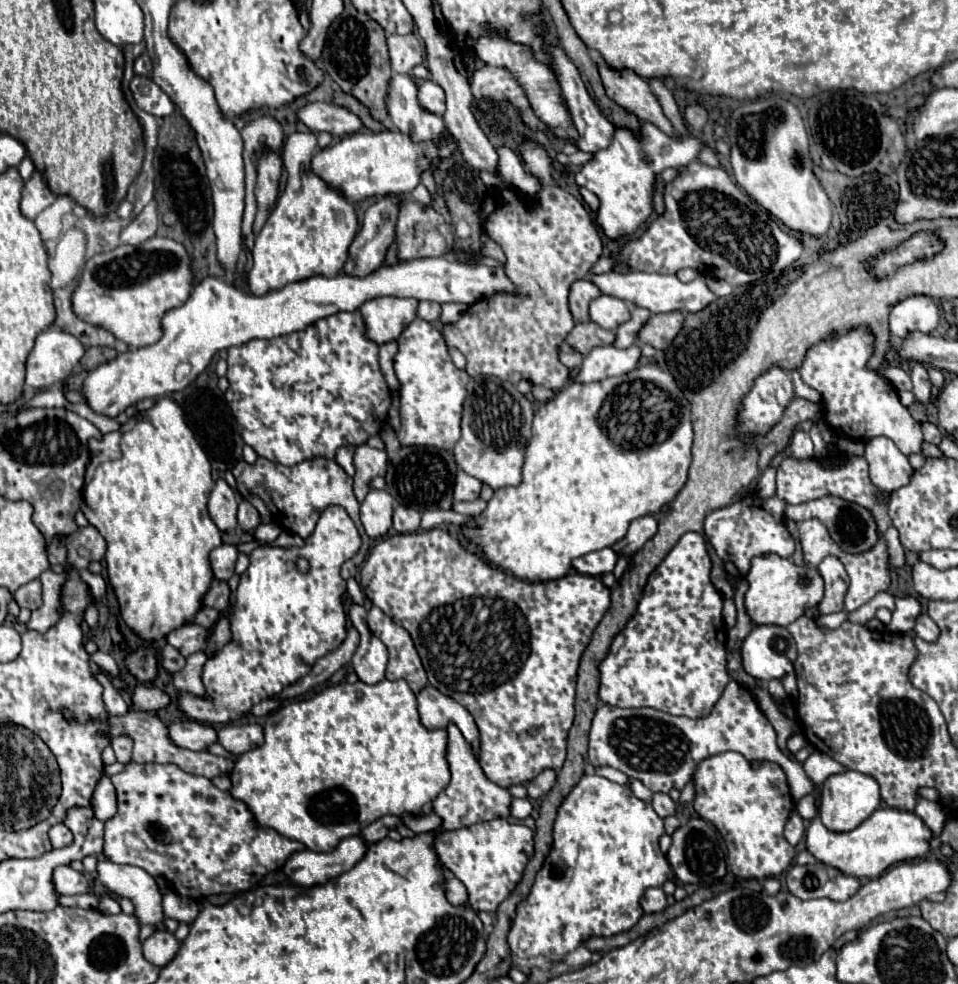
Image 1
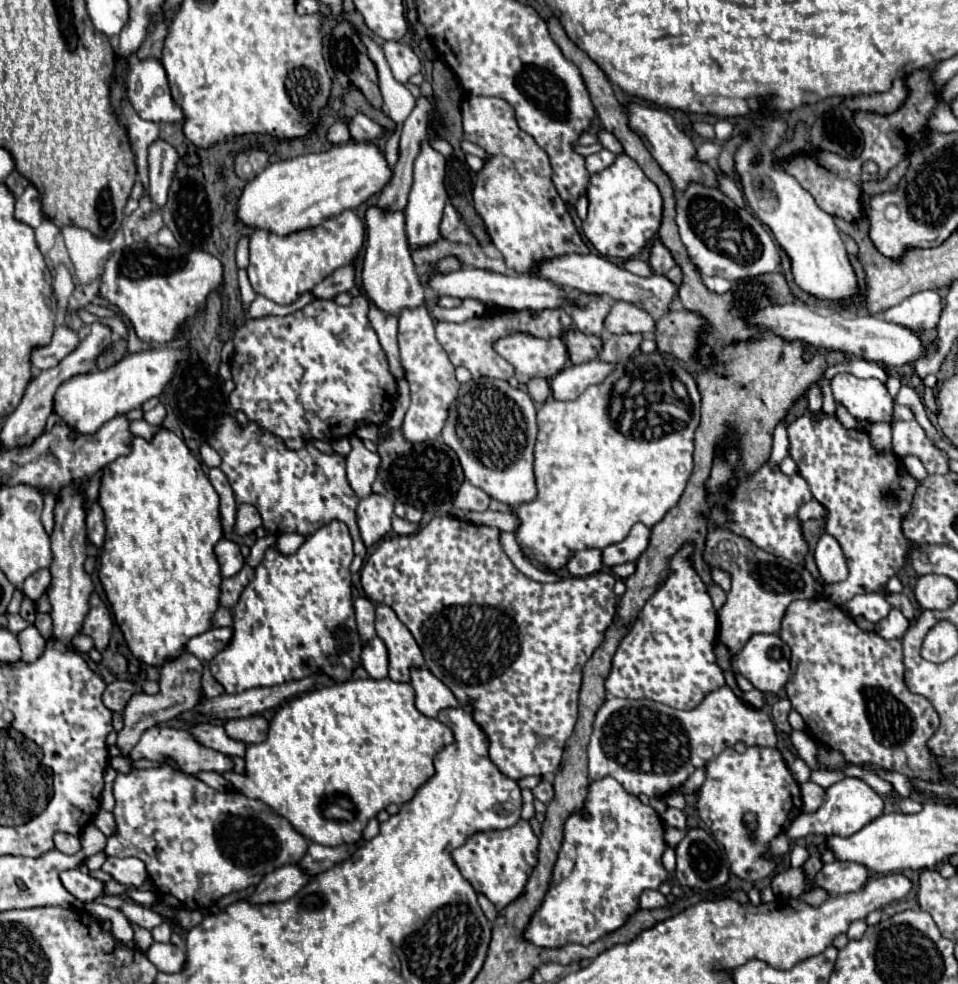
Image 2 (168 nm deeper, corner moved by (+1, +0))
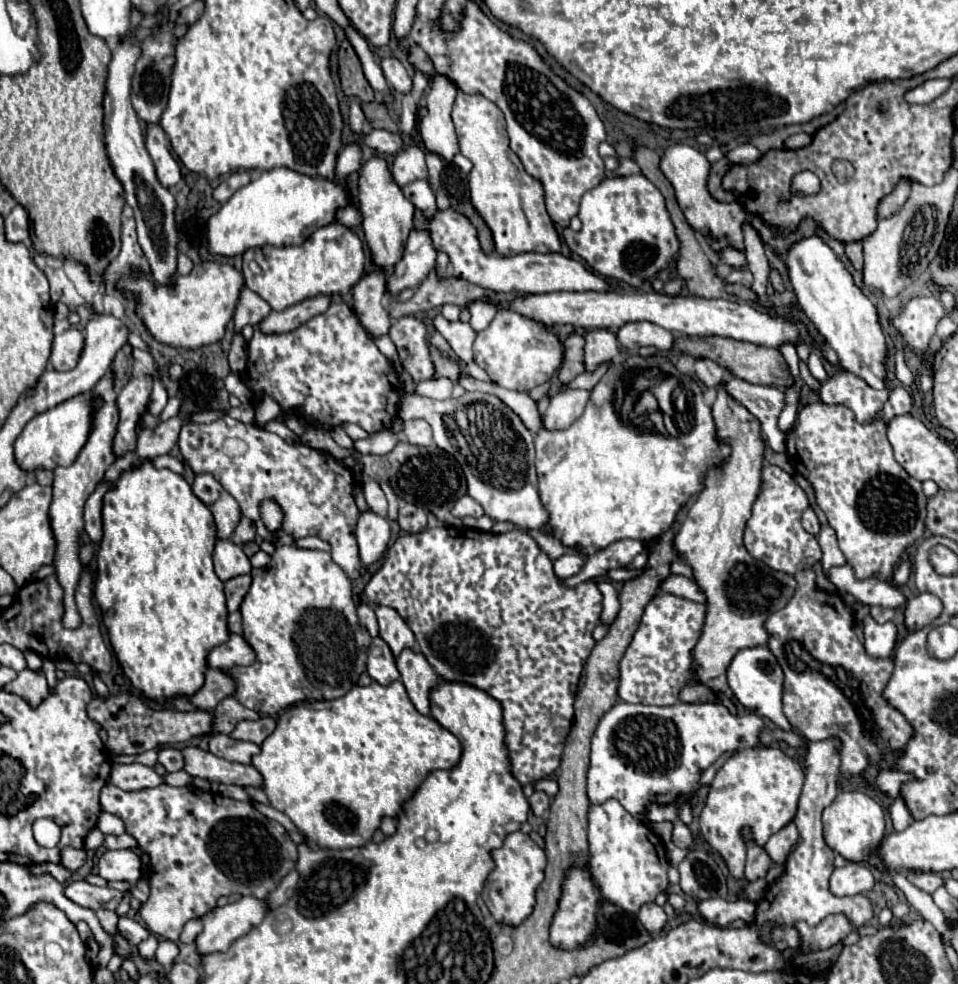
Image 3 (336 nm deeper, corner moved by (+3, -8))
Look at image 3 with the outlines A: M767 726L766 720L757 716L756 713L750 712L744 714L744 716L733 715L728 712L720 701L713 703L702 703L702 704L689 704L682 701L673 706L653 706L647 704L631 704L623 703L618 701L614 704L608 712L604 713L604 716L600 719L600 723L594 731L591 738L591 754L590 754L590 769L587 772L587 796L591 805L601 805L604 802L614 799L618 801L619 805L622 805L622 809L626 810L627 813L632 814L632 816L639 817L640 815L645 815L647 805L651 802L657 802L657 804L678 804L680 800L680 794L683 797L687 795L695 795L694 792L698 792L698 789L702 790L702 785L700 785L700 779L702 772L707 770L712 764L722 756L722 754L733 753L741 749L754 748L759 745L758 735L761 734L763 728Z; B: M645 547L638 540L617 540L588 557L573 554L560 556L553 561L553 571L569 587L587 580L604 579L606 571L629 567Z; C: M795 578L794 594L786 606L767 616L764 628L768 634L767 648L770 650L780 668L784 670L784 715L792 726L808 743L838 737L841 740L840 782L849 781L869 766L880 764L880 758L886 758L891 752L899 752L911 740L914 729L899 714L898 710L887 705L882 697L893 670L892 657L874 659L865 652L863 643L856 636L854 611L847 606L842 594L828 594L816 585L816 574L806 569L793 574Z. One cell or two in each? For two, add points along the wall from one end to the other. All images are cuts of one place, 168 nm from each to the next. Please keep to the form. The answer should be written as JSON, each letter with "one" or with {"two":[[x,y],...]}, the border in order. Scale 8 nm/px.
{"A":"one","B":{"two":[[585,557],[583,565],[578,572],[563,581]]},"C":"one"}

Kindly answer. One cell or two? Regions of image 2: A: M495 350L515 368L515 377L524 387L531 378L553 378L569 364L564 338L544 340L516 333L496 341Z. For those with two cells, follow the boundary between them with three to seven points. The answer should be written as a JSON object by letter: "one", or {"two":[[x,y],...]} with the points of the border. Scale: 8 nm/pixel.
{"A":"one"}

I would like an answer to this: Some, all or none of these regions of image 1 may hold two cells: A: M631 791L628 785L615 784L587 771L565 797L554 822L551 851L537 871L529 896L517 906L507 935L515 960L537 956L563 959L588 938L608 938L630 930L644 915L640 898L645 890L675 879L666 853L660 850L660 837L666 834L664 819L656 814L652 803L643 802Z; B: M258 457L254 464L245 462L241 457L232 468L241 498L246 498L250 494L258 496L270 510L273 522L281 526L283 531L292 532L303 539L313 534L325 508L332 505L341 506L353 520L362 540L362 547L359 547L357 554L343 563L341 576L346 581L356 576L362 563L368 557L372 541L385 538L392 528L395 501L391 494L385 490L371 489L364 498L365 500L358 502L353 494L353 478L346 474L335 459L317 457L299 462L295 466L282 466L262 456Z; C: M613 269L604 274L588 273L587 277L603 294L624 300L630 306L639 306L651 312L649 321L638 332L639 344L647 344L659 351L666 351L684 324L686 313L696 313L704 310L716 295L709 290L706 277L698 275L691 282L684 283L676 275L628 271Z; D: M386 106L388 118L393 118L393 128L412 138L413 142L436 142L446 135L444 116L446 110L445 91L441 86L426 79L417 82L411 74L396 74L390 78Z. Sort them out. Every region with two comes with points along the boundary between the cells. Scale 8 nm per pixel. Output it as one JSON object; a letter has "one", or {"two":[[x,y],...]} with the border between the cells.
{"A":"one","B":{"two":[[360,503],[359,519],[362,528],[371,541]]},"C":{"two":[[684,314],[680,310],[673,310],[652,315]]},"D":{"two":[[418,84],[416,100],[426,110],[441,116]]}}

